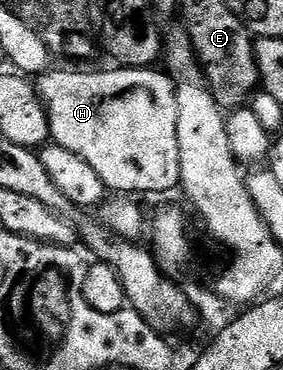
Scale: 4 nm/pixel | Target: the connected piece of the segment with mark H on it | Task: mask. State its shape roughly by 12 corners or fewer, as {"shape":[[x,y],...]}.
{"shape":[[166,71],[38,77],[50,139],[115,194],[180,187]]}

